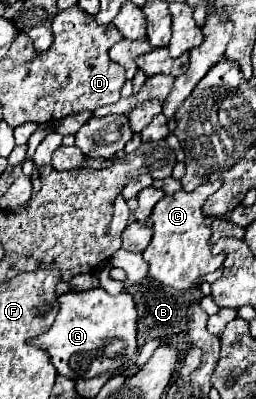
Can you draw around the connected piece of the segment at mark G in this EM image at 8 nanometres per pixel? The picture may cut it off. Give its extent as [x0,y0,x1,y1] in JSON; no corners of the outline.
[31,288,139,380]

